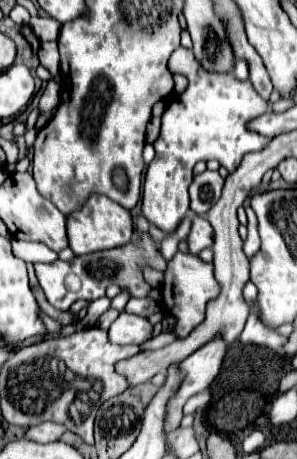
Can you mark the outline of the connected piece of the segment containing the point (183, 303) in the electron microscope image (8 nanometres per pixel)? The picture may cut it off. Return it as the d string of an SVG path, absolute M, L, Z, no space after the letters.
M177 251L165 269L165 279L163 279L163 287L161 287L163 307L169 315L175 317L173 335L177 339L187 337L199 323L203 323L207 303L211 299L215 299L215 295L219 295L219 283L213 277L211 263L201 261L197 255Z

